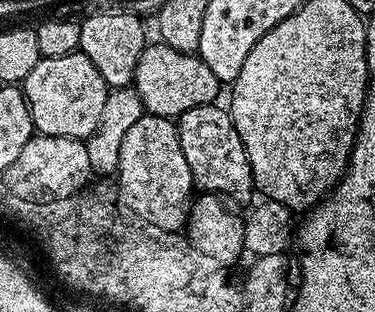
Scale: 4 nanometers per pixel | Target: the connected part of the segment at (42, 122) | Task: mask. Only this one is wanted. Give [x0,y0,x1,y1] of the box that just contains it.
[22,50,110,141]

